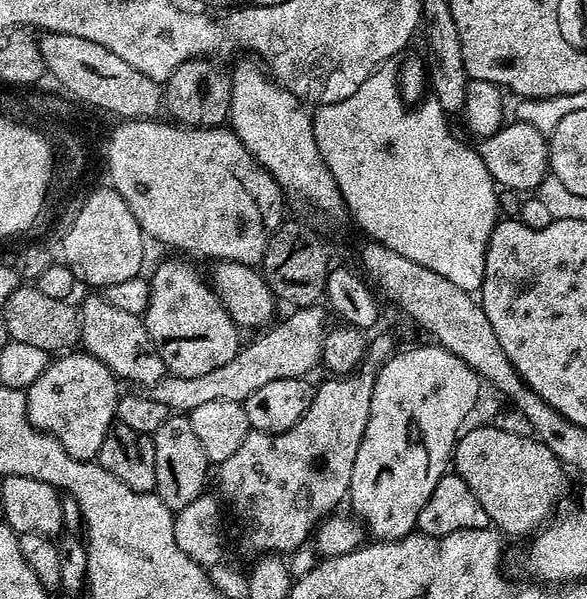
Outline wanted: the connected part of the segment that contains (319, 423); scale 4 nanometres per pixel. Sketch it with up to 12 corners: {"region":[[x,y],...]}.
{"region":[[394,355],[314,388],[287,432],[217,465],[254,554],[287,554],[347,499],[372,390]]}

